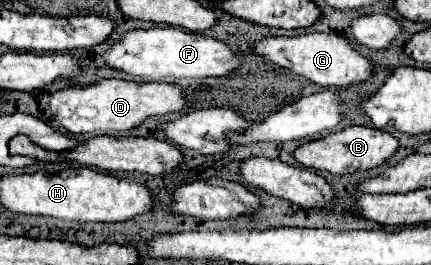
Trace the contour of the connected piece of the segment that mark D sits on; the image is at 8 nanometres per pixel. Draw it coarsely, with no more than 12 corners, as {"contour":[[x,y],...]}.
{"contour":[[103,79],[51,93],[73,135],[127,131],[187,111],[169,83]]}

